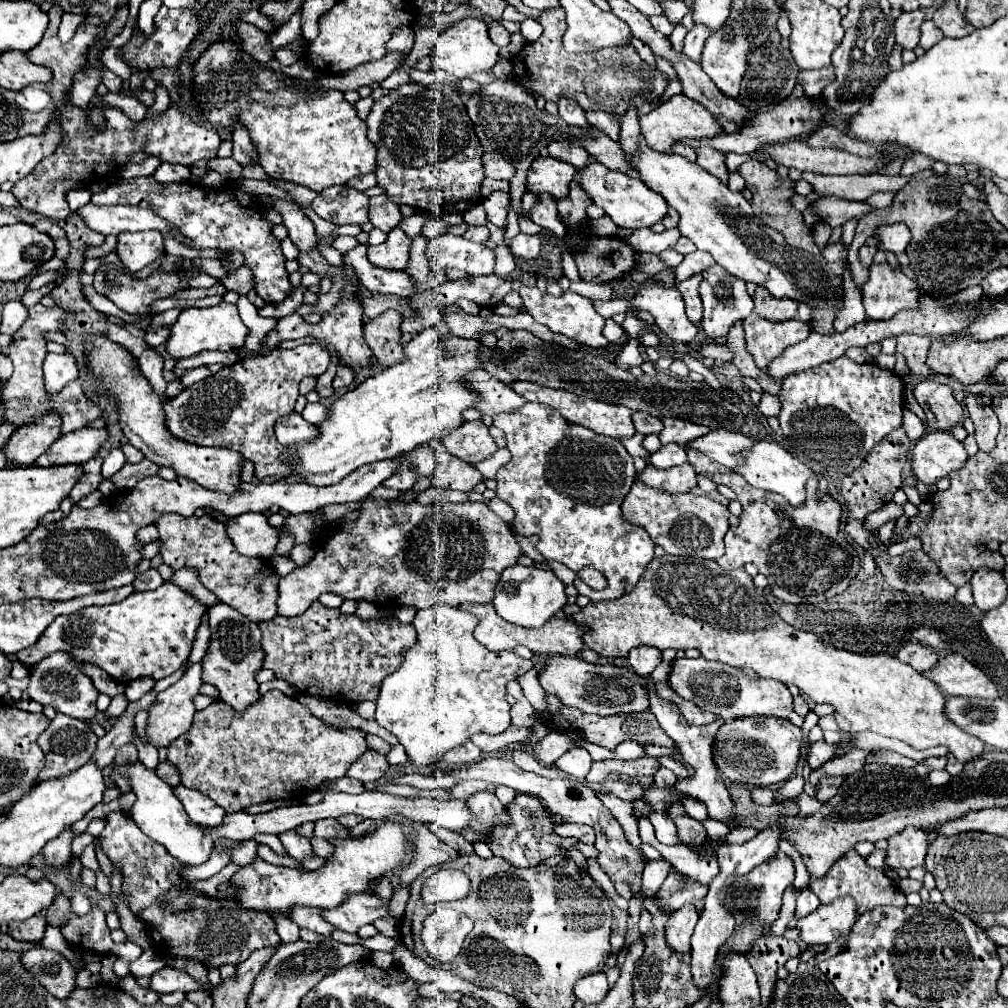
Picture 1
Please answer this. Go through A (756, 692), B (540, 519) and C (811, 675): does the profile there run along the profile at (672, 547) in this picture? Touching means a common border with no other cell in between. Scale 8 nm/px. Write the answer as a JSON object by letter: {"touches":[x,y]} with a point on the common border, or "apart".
{"A":"apart","B":{"touches":[632,522]},"C":{"touches":[690,556]}}

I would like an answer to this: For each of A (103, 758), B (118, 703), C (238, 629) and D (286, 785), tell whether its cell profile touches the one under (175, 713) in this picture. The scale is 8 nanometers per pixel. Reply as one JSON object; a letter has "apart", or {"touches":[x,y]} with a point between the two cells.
{"A":{"touches":[153,703]},"B":"apart","C":{"touches":[202,672]},"D":{"touches":[185,731]}}

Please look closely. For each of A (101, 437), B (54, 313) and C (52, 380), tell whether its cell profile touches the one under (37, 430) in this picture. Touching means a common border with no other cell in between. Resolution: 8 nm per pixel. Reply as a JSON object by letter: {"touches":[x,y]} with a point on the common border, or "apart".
{"A":{"touches":[46,450]},"B":{"touches":[43,417]},"C":"apart"}

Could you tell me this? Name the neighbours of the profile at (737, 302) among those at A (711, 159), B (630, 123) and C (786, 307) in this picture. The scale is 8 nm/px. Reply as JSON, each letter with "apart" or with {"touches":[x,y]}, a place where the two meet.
{"A":"apart","B":{"touches":[729,273]},"C":{"touches":[753,303]}}

